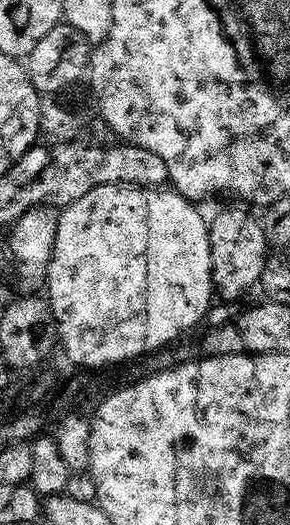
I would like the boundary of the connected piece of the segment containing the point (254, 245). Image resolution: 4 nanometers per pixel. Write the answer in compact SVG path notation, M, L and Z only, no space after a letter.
M242 206L227 207L219 211L215 216L210 216L207 232L209 233L209 253L211 254L211 286L214 294L223 301L239 301L250 287L254 288L261 277L261 269L265 269L265 261L269 254L269 248L265 241L263 224L255 219Z

